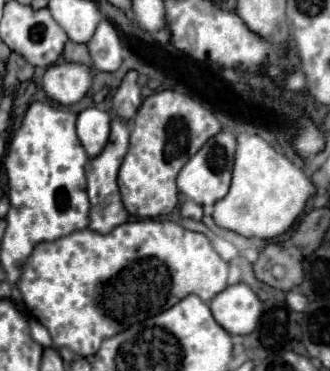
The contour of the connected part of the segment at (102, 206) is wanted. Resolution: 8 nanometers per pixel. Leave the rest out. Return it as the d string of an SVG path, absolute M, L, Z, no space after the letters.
M113 115L113 119L111 119L111 135L109 135L109 141L107 141L105 149L97 157L89 159L89 163L85 165L87 195L89 195L89 201L91 201L91 213L89 213L91 223L89 223L89 229L95 231L95 233L107 235L115 227L119 227L119 225L129 221L129 213L125 211L125 207L121 203L121 197L119 197L119 191L117 191L117 183L115 183L117 171L121 167L121 161L123 161L127 149L129 149L129 125Z

